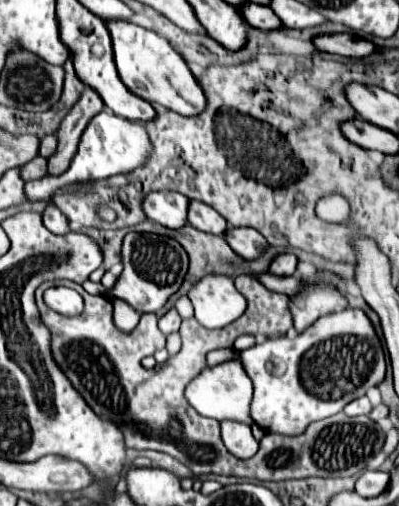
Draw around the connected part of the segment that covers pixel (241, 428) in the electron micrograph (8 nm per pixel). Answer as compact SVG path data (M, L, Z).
M237 421L221 423L221 437L225 447L239 459L249 459L257 453L259 443L255 441L249 425L239 425Z

